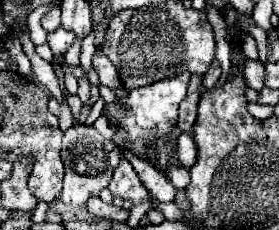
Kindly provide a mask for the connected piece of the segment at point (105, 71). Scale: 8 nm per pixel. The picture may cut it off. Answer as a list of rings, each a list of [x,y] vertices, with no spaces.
[[[94,52],[92,66],[94,66],[96,74],[100,76],[100,84],[104,84],[108,88],[120,88],[122,86],[122,84],[118,84],[118,72],[116,72],[114,64],[110,64],[110,60],[106,58],[104,52]]]

